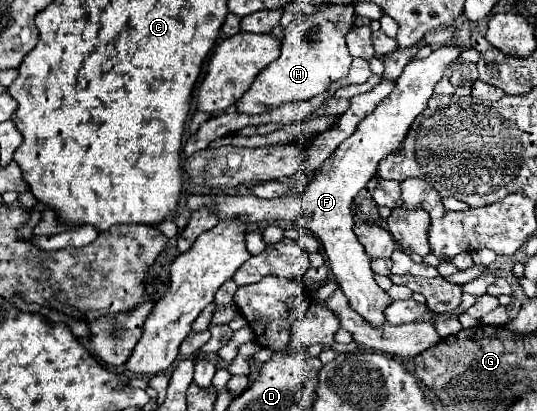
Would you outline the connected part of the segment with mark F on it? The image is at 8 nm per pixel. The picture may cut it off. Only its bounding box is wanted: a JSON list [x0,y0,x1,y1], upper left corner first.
[187,47,459,325]

